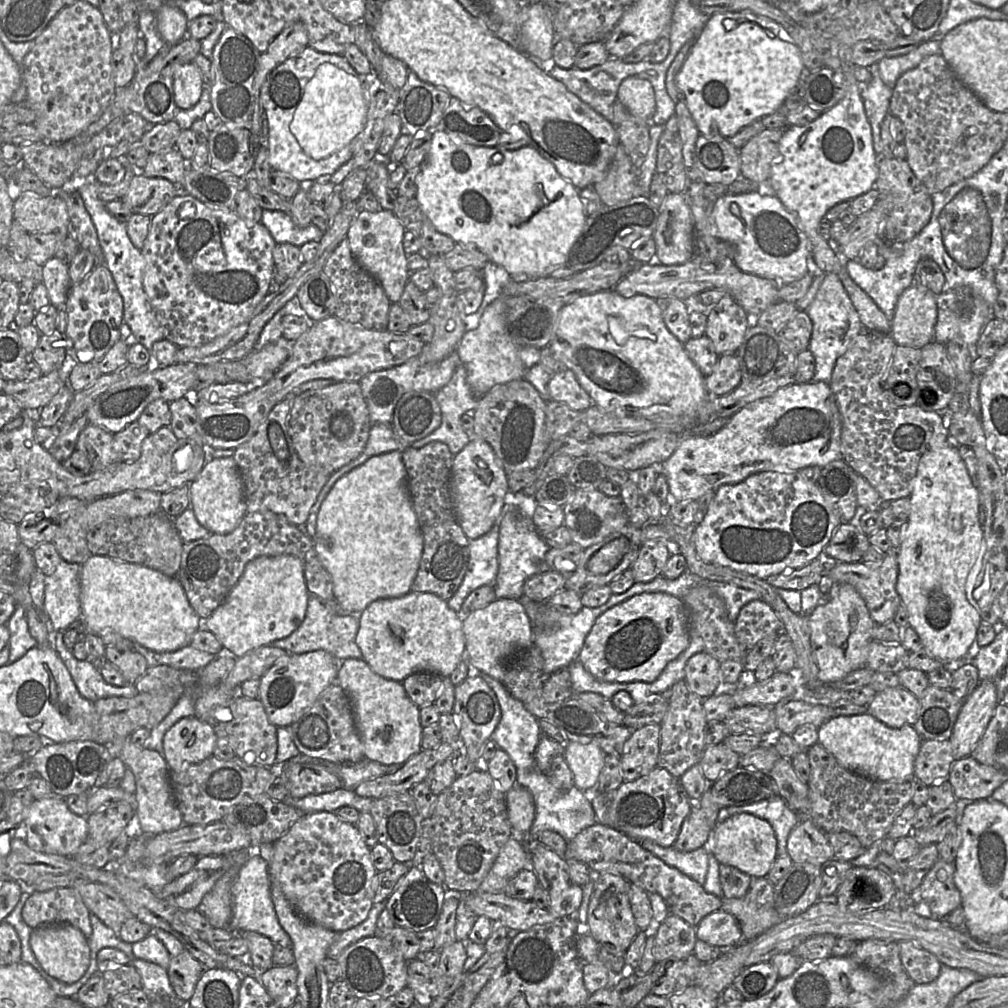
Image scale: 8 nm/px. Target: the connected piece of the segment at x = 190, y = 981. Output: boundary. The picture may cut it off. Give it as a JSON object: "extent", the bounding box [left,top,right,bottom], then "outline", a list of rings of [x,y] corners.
{"extent":[167,949,204,1002],"outline":[[[184,949],[177,956],[172,956],[167,968],[169,981],[179,998],[188,1002],[195,985],[204,970],[200,961]]]}

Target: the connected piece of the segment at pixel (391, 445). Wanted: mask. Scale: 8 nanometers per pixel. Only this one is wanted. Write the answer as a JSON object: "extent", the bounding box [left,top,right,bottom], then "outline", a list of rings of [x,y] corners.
{"extent":[306,423,402,537],"outline":[[[391,423],[390,424],[375,424],[372,426],[368,441],[362,453],[341,467],[339,470],[334,472],[328,481],[325,483],[321,492],[319,493],[317,500],[313,507],[311,508],[310,514],[308,516],[306,523],[308,536],[314,537],[316,533],[316,520],[319,509],[324,501],[325,497],[333,487],[333,485],[344,475],[349,473],[356,467],[364,464],[369,458],[377,456],[380,454],[400,450],[402,451],[402,443],[395,436]]]}

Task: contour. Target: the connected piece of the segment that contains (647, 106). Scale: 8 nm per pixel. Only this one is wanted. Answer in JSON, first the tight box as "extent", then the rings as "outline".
{"extent":[617,76,656,123],"outline":[[[630,76],[622,81],[617,99],[635,117],[651,123],[656,109],[652,84],[645,79]]]}

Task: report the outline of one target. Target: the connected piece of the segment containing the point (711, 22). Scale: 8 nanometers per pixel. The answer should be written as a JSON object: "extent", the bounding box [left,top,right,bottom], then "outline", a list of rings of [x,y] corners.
{"extent":[676,11,803,138],"outline":[[[750,11],[716,13],[709,18],[696,40],[676,77],[676,84],[685,96],[699,133],[707,138],[717,134],[729,138],[782,106],[790,91],[798,84],[803,68],[799,47],[774,20]]]}

